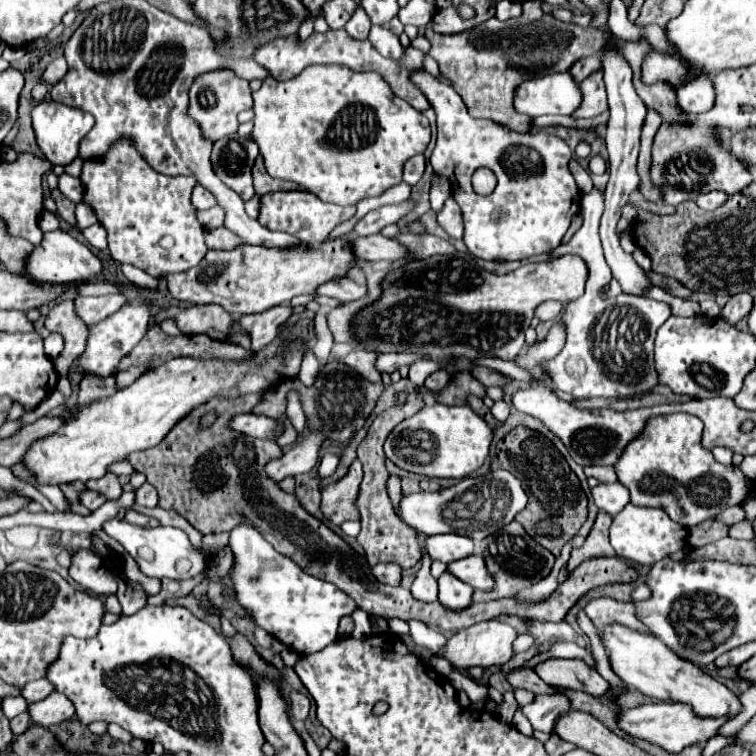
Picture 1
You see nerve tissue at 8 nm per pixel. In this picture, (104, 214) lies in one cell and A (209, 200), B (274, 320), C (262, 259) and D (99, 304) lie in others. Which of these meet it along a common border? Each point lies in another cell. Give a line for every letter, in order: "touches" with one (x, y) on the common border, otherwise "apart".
A: touches (191, 198)
B: apart
C: touches (187, 269)
D: apart

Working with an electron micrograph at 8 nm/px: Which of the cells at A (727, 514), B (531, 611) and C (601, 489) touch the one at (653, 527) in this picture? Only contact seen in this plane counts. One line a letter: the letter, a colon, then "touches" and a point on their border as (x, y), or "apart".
A: apart
B: touches (624, 559)
C: touches (621, 509)

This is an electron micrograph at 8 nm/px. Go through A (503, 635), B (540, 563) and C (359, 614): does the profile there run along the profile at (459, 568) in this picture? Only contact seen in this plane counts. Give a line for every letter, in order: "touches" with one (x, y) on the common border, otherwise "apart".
A: apart
B: touches (488, 571)
C: apart

